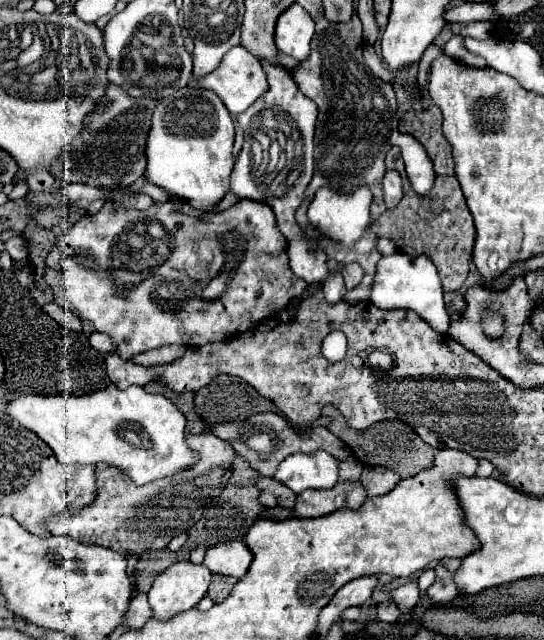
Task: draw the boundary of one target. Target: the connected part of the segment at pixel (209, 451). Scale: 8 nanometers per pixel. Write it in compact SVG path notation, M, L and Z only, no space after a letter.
M210 432L186 436L186 444L190 446L190 450L198 452L198 462L182 472L148 482L144 486L134 484L132 478L116 466L98 464L96 500L80 512L50 518L48 530L58 536L74 538L82 544L110 548L120 554L126 554L126 550L142 554L146 550L166 548L174 536L186 532L194 522L198 522L204 506L222 492L230 476L230 466L234 458L234 450L230 448L230 444Z

